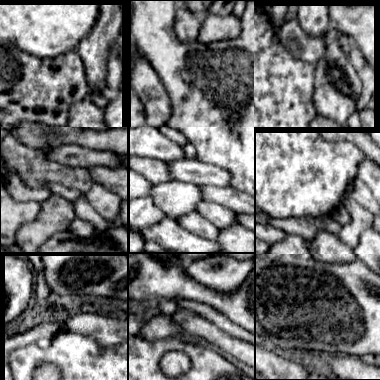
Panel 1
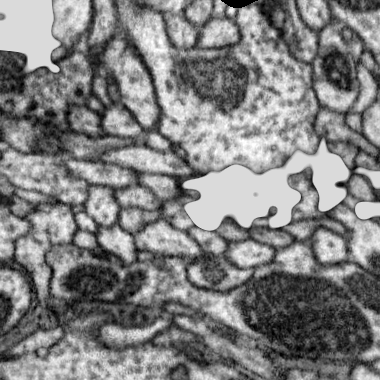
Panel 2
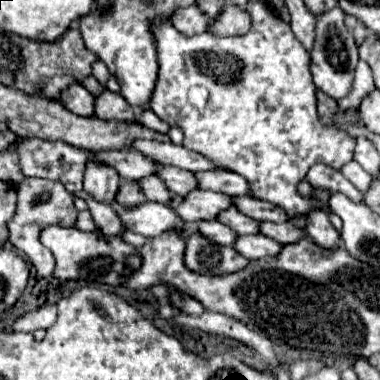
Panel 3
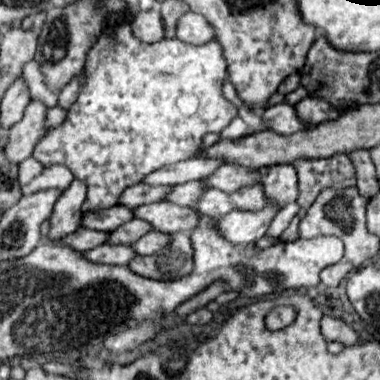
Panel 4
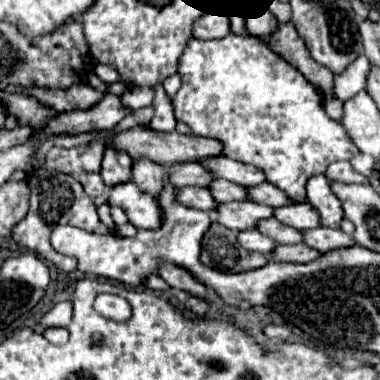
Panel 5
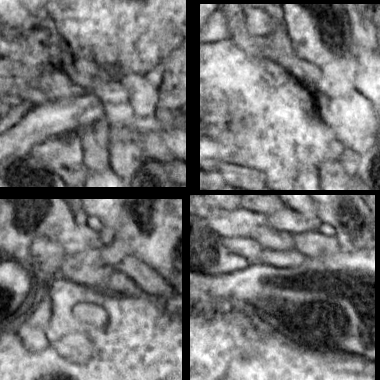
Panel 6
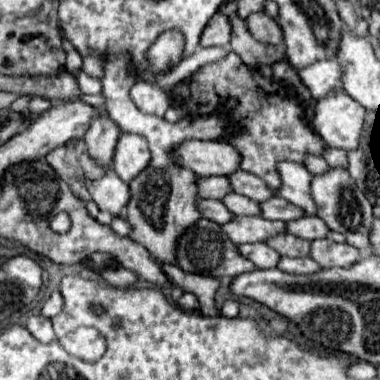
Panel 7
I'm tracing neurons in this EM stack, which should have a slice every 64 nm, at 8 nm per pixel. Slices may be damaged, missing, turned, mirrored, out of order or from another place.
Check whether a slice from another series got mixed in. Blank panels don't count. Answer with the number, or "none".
none

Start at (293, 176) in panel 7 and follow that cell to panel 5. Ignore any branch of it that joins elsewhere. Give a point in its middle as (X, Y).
(319, 195)

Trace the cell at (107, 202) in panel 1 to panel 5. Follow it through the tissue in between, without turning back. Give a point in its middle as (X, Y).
(116, 168)

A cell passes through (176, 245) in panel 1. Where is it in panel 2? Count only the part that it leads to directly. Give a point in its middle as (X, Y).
(157, 236)

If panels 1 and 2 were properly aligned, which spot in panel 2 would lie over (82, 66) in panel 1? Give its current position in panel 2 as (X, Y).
(84, 76)

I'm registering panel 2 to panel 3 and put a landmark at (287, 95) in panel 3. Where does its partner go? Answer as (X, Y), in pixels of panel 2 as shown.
(284, 103)

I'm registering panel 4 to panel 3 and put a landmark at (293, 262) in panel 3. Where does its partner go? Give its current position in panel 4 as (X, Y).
(84, 267)

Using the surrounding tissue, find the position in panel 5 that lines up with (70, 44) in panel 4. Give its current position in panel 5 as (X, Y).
(330, 42)

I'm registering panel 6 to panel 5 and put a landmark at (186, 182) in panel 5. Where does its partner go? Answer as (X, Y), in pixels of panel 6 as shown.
(167, 178)

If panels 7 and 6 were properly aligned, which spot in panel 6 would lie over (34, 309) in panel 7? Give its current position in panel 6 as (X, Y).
(26, 313)

